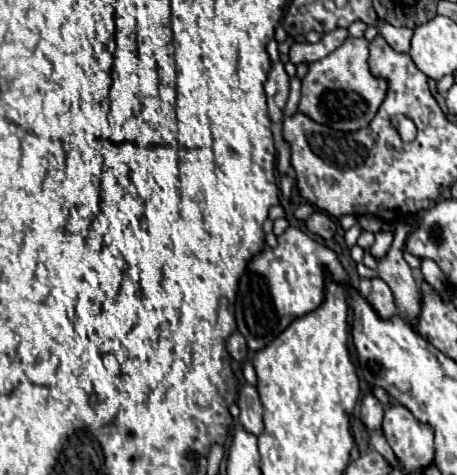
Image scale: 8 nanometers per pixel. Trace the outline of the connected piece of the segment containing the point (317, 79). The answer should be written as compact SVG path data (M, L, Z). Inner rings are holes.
M348 36L346 42L322 60L310 64L308 74L302 78L302 98L298 110L318 124L326 124L334 130L356 132L366 128L378 112L384 96L386 82L374 78L368 70L368 40Z

